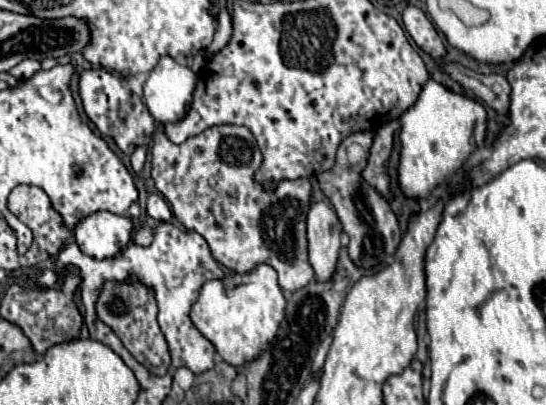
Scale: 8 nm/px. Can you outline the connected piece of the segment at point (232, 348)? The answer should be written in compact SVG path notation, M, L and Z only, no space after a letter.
M258 264L248 274L228 272L222 280L204 282L198 300L190 310L190 320L226 362L242 366L250 358L256 358L262 352L262 346L268 346L274 340L278 322L284 318L284 308L286 300L278 286L276 270L268 264Z

